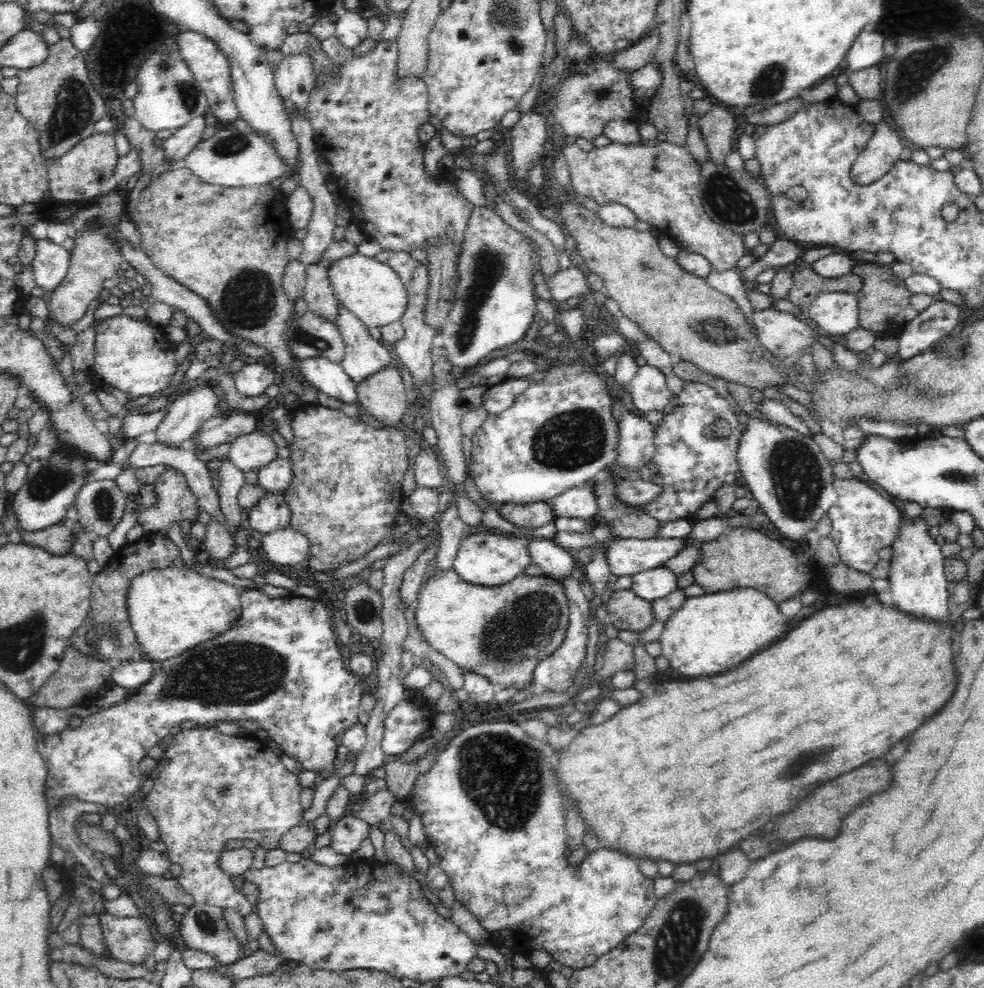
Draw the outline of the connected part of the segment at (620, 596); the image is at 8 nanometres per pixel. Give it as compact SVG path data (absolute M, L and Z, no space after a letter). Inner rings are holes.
M631 589L614 590L606 603L607 622L618 630L642 632L653 620L652 601L640 598Z

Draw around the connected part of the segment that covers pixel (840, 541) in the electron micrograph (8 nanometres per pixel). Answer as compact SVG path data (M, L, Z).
M836 478L833 485L839 495L835 506L827 513L832 521L830 536L837 546L841 562L854 570L869 573L881 559L880 550L891 547L896 540L903 522L902 514L893 500L880 495L864 480Z

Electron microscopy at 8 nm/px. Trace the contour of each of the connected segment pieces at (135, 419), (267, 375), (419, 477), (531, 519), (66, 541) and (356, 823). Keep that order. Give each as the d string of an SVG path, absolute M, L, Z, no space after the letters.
M166 407L151 414L123 414L122 428L125 436L122 441L130 445L130 442L133 442L135 438L140 438L141 442L153 443L156 440L157 427L166 415Z
M262 362L246 363L236 374L235 385L237 391L245 397L265 394L265 391L278 381L278 372Z
M427 446L418 452L416 462L413 464L416 485L440 491L446 487L436 450Z
M547 501L528 504L506 502L497 508L500 516L516 527L534 530L555 520L554 510Z
M64 522L50 526L48 529L34 532L22 531L21 541L46 549L50 554L65 555L71 552L75 539L75 530L68 529Z
M352 815L344 816L330 824L331 847L338 854L351 857L369 837L368 830L372 826L361 818Z

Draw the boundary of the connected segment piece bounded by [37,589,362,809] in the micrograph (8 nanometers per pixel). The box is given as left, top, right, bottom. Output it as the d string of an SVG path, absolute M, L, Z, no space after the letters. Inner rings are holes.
M243 589L241 591L240 604L241 613L238 620L228 629L228 632L224 632L222 636L216 636L216 638L212 638L208 642L200 642L198 646L194 646L191 650L186 650L184 654L178 654L176 658L164 660L162 666L160 666L160 670L156 674L153 674L146 684L140 686L136 691L129 693L123 701L110 706L108 709L101 709L100 712L82 719L82 724L78 728L70 728L68 726L60 734L38 736L37 751L42 755L48 769L44 790L46 791L49 806L58 806L66 798L75 796L78 800L104 805L110 809L122 804L128 798L132 798L141 789L142 783L146 779L146 776L138 770L139 762L142 758L148 756L150 748L161 743L164 736L169 733L170 728L180 725L184 720L190 720L195 727L213 726L215 722L258 722L258 724L250 725L253 727L256 726L255 730L258 730L258 734L262 733L267 739L276 742L283 750L283 754L296 758L302 764L303 770L319 771L324 775L333 772L332 763L336 760L336 748L339 745L339 742L334 740L336 734L348 730L348 728L354 726L359 721L358 712L362 698L362 687L360 685L362 679L356 674L352 674L344 663L342 652L340 652L340 645L336 639L336 631L332 631L330 627L332 618L330 617L328 608L315 598L311 599L302 596L274 598L266 595L263 590L258 589Z

